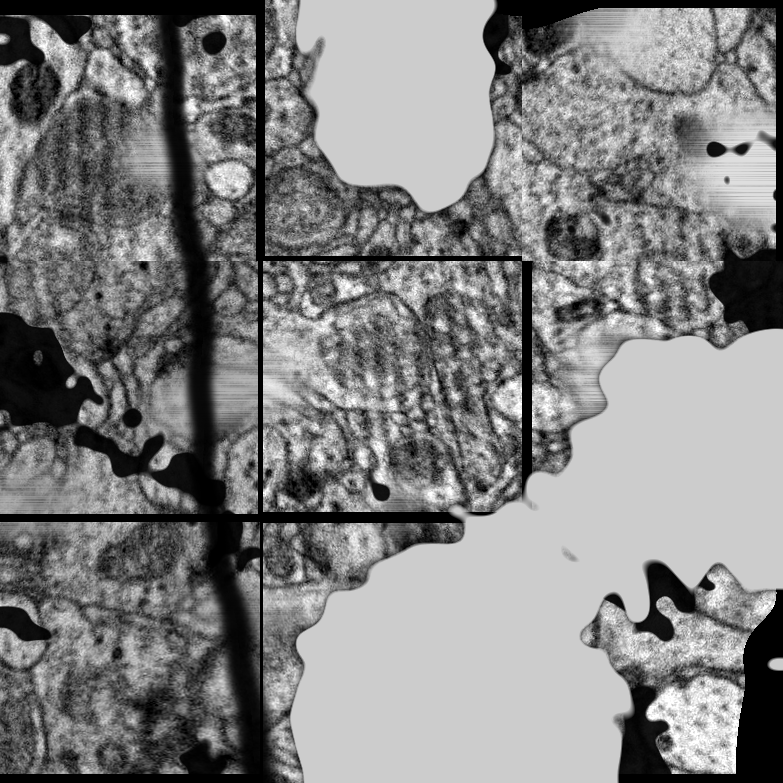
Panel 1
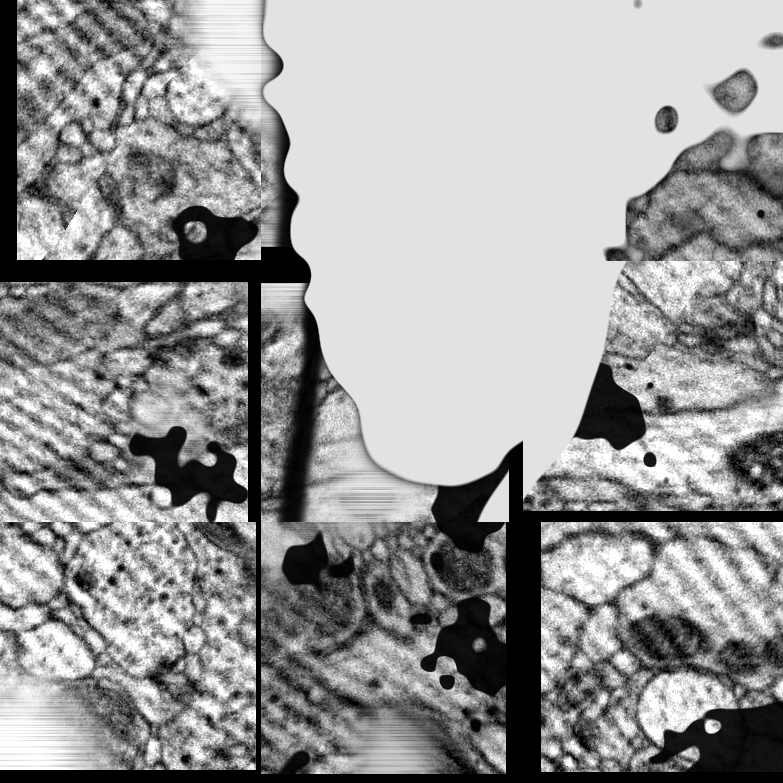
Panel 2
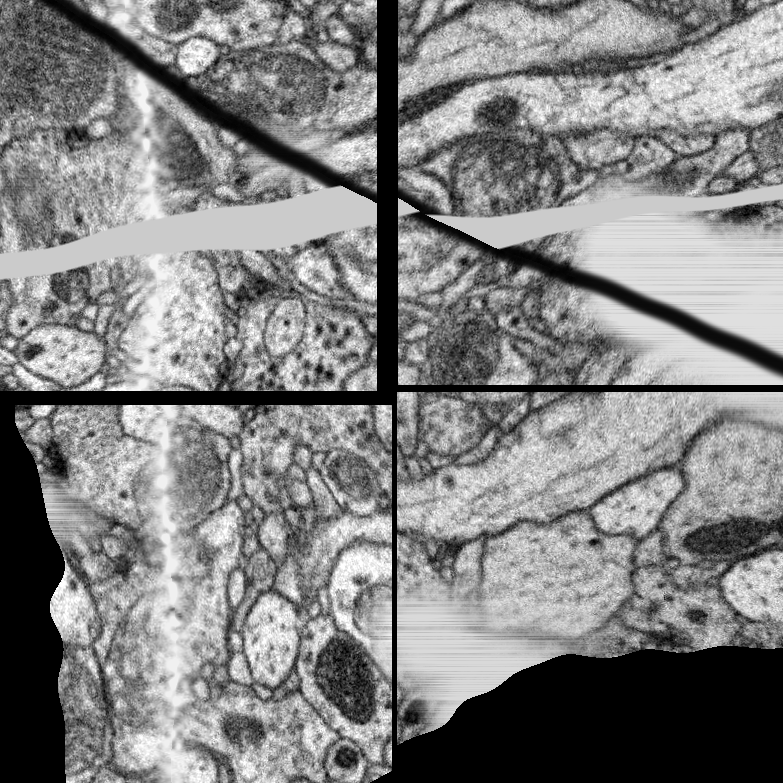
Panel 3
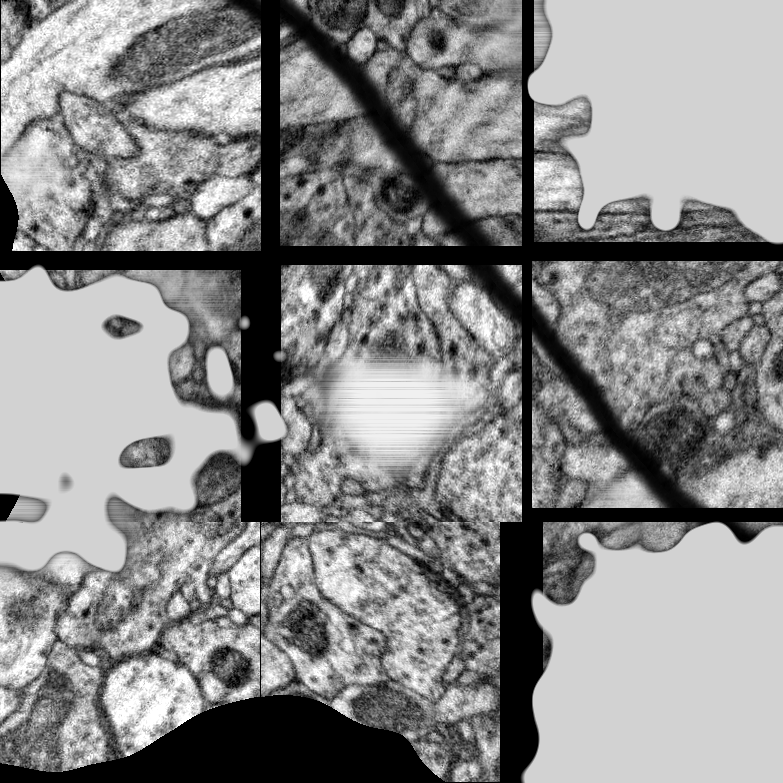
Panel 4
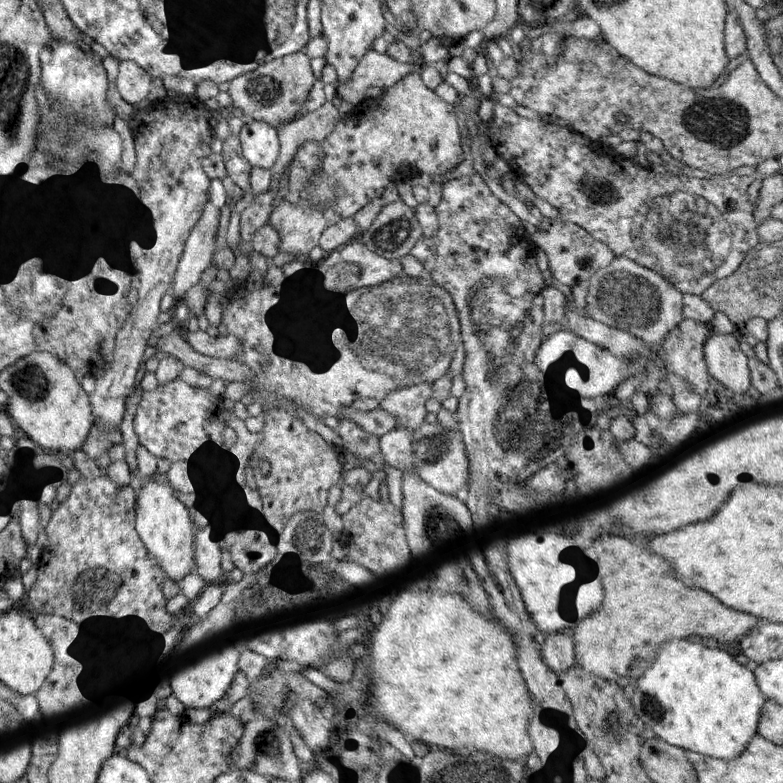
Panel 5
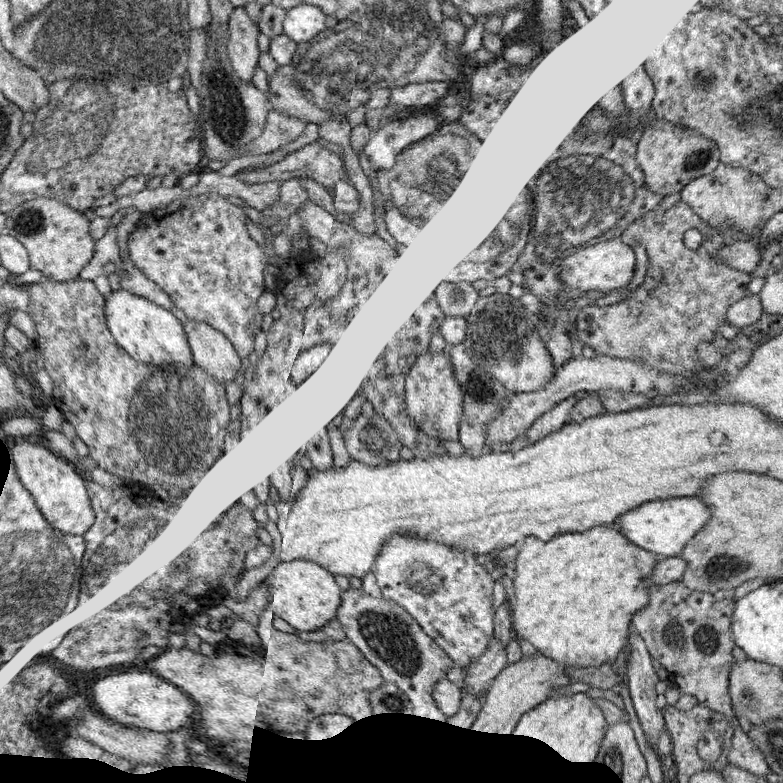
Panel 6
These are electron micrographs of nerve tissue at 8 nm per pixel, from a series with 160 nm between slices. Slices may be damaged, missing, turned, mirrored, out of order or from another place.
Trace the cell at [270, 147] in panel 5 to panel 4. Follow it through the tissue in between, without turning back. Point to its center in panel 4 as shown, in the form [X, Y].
[362, 46]

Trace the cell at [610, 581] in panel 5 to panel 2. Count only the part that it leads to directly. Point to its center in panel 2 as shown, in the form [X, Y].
[697, 607]

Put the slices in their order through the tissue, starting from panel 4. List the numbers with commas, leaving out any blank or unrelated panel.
4, 2, 3, 6, 1, 5

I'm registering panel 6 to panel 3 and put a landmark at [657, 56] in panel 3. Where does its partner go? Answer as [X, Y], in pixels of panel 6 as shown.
[773, 74]

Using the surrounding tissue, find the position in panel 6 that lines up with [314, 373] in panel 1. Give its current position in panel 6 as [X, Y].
[379, 210]

